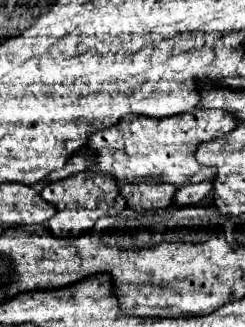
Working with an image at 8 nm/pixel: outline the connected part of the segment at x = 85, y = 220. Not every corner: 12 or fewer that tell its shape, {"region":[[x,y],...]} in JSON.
{"region":[[92,171],[46,183],[60,239],[126,209],[116,183]]}

